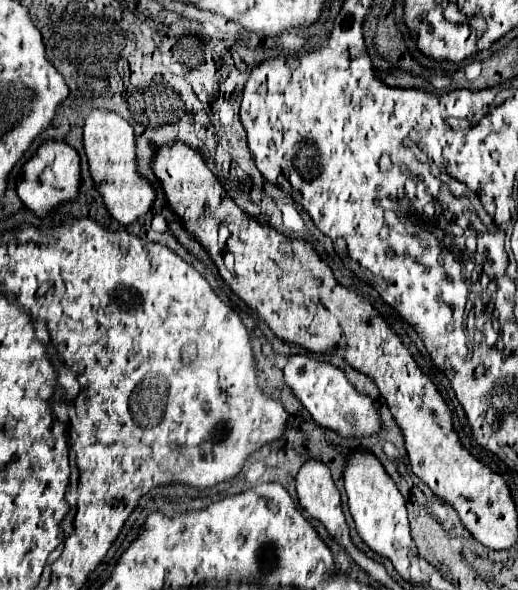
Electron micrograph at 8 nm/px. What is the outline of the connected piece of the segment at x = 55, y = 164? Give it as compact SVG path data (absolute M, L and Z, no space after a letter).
M47 139L39 145L33 157L21 167L21 177L17 179L17 195L35 215L49 215L61 201L71 201L79 193L79 155L65 141Z

